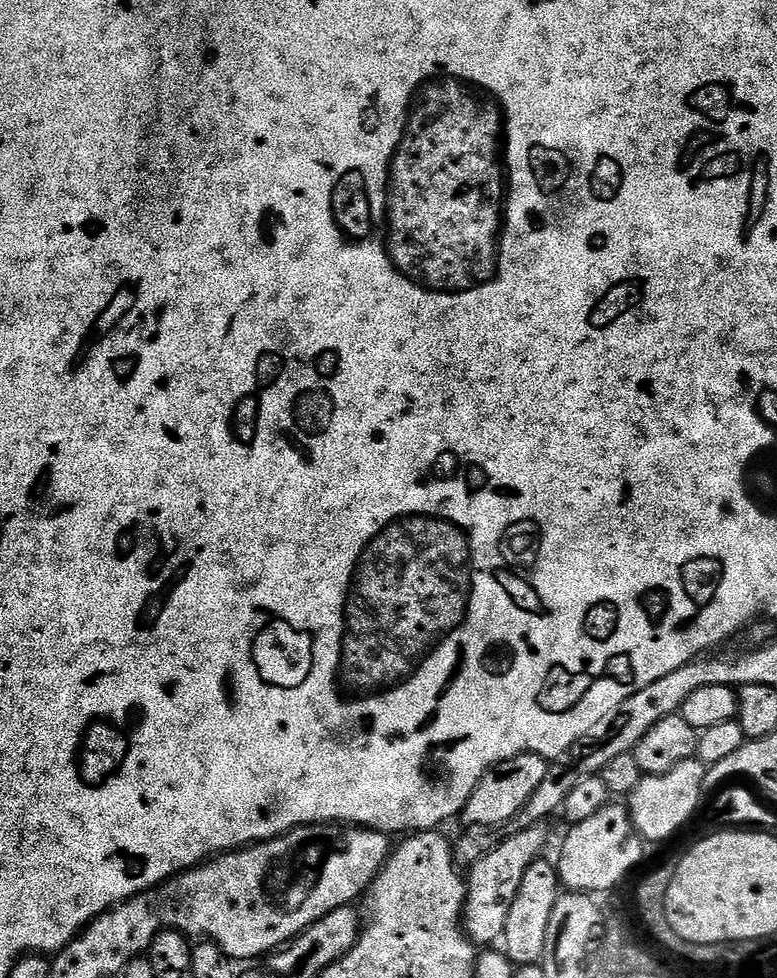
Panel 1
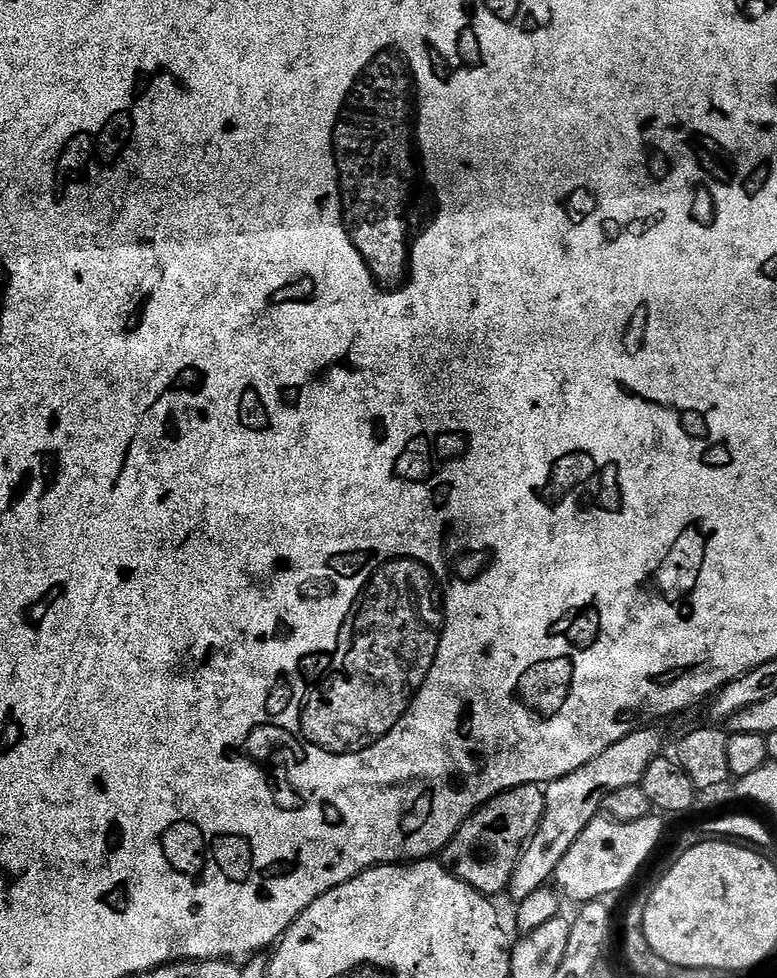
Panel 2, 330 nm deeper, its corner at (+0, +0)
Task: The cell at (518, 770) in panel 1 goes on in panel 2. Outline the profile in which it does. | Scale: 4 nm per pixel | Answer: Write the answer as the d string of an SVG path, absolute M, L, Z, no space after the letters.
M527 784L511 788L508 792L498 794L490 802L486 802L476 813L456 831L454 838L444 847L442 860L458 879L466 882L474 890L478 890L483 896L496 898L496 895L507 893L508 883L516 869L516 863L528 847L528 843L534 838L538 826L544 817L546 810L546 798L544 788L538 784Z

